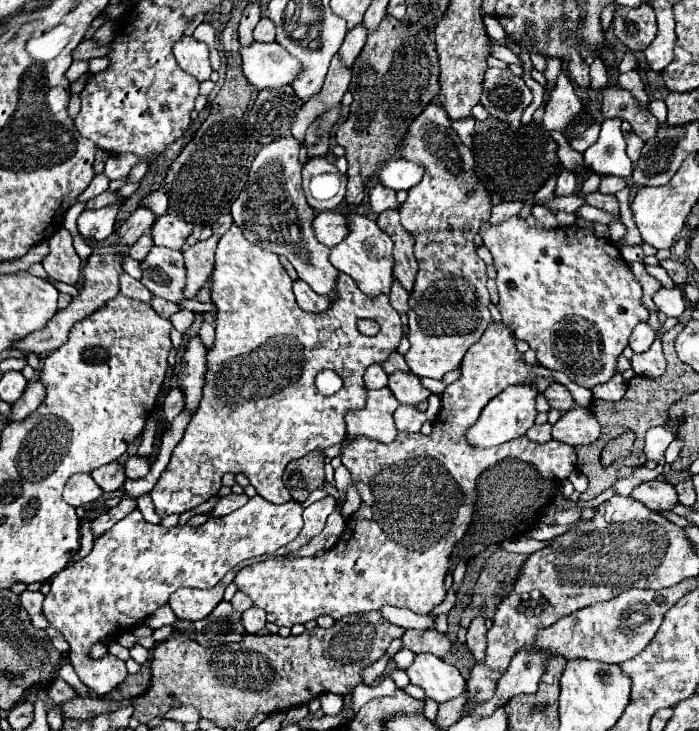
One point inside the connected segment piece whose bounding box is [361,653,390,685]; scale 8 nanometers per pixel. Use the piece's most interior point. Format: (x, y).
(370, 674)

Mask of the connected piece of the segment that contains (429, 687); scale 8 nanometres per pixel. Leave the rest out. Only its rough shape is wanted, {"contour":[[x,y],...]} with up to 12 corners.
{"contour":[[431,653],[407,675],[437,703],[465,691],[459,669]]}

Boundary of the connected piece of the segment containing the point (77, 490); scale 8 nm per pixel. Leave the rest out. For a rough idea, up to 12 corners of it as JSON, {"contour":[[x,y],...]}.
{"contour":[[89,473],[71,475],[63,499],[73,507],[95,501],[103,491]]}

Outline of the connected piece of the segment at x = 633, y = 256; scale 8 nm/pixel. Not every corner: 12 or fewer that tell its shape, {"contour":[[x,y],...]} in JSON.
{"contour":[[639,245],[623,247],[621,255],[629,263],[643,263],[643,249]]}

